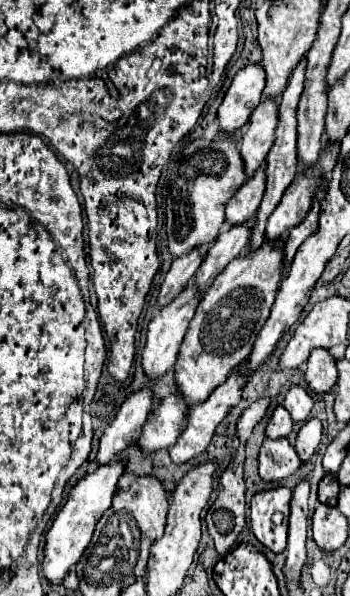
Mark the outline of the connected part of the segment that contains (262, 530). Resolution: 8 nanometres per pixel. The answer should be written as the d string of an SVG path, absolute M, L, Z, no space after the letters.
M276 487L258 491L250 503L252 531L256 539L274 553L286 549L290 497L292 491L288 487Z

